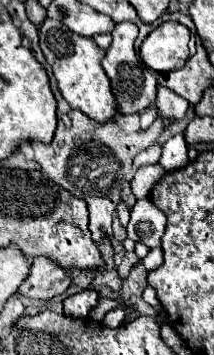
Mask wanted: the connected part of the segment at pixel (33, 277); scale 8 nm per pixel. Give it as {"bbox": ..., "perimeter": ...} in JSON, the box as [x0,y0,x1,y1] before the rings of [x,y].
{"bbox":[18,256,70,300],"perimeter":[[[36,256],[32,258],[30,274],[20,284],[18,294],[36,300],[48,300],[62,294],[68,286],[70,286],[70,274],[66,270],[62,270],[50,258]]]}

